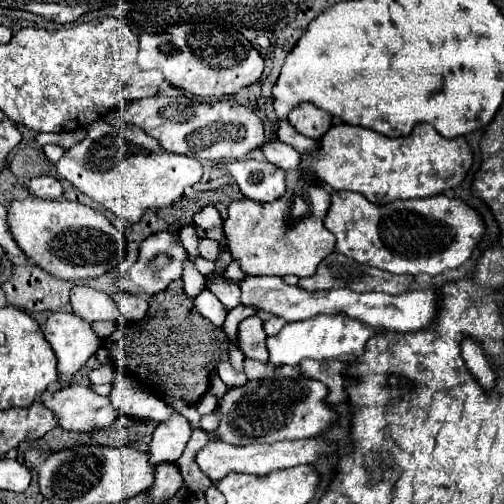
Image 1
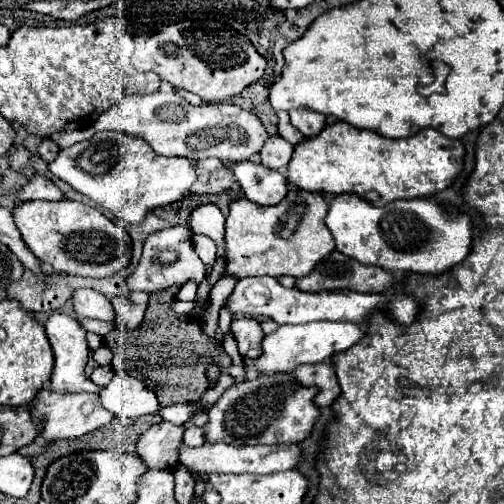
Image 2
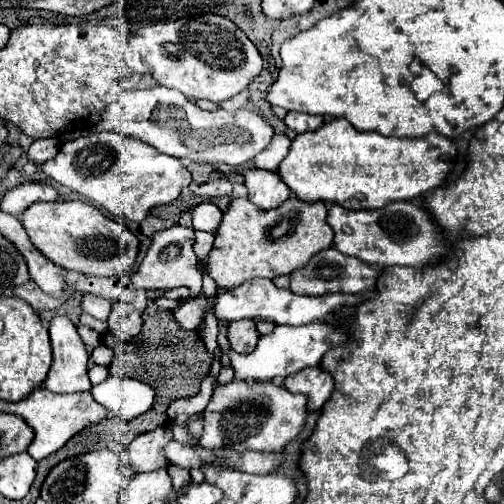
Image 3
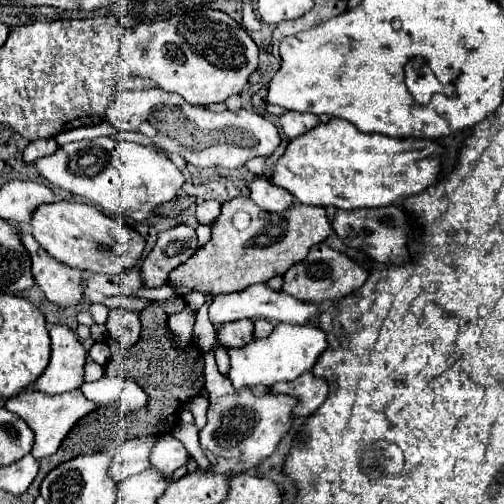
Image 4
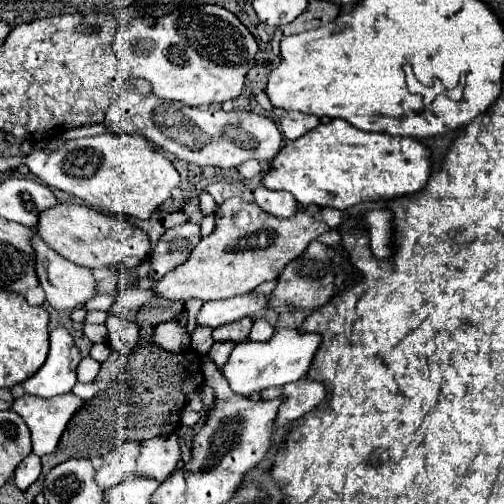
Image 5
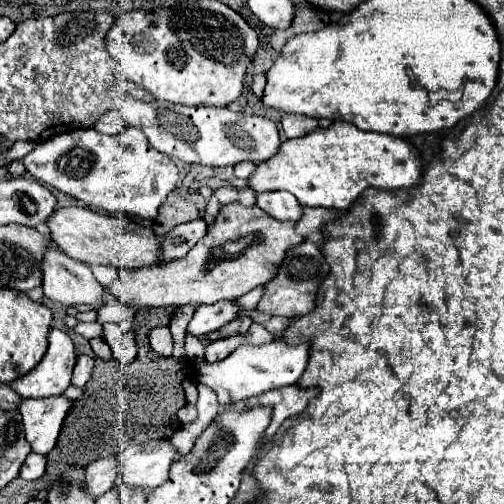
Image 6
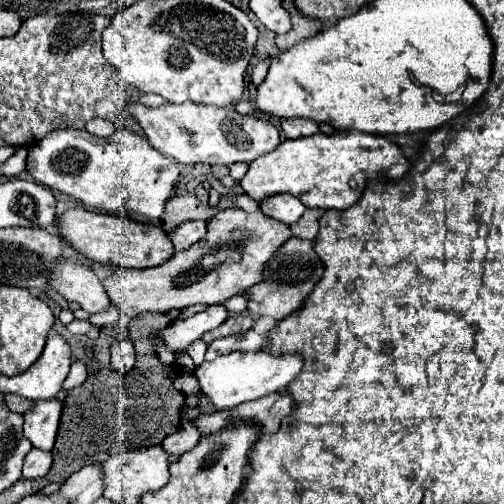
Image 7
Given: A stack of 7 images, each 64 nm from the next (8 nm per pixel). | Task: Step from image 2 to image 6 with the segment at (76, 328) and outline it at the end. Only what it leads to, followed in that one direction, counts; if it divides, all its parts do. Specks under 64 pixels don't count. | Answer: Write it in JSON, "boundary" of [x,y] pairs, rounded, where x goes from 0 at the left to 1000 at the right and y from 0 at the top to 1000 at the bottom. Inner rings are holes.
{"boundary":[[[99,655],[95,679],[83,718],[63,738],[20,762],[44,790],[115,786],[143,762],[143,734],[155,706],[135,659]]]}

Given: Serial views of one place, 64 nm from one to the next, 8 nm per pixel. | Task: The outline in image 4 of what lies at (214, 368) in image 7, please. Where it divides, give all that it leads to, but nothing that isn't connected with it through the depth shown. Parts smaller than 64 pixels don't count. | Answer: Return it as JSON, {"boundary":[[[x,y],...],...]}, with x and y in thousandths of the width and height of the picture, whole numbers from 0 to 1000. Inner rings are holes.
{"boundary":[[[552,643],[536,667],[504,675],[492,683],[492,690],[460,690],[452,694],[456,706],[456,754],[468,770],[512,770],[540,762],[556,754],[583,754],[599,738],[619,734],[627,722],[635,698],[651,690],[647,659],[631,647],[607,643],[607,647],[579,647],[579,643]]]}

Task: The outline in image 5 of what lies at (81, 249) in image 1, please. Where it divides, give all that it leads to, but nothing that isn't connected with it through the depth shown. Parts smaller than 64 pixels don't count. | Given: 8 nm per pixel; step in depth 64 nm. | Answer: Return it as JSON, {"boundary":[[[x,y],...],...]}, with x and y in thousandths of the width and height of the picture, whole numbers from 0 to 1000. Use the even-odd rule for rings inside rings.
{"boundary":[[[111,405],[103,413],[91,413],[75,429],[71,464],[123,512],[143,516],[147,524],[179,536],[187,532],[218,532],[234,540],[258,536],[278,528],[298,496],[298,476],[290,460],[246,437],[198,425],[179,409],[163,405]]]}

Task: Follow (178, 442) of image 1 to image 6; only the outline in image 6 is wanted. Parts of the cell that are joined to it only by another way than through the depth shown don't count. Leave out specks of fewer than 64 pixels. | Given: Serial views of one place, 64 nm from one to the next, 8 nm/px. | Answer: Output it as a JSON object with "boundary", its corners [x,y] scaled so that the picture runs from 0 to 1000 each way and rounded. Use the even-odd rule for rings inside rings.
{"boundary":[[[234,905],[198,909],[171,925],[171,960],[183,984],[202,984],[210,972],[226,968],[234,948]]]}

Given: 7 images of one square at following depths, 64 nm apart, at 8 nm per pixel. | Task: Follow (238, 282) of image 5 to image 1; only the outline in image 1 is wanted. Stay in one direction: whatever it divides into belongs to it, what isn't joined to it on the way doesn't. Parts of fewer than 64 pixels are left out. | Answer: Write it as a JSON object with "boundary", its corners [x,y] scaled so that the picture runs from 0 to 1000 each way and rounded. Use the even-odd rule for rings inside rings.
{"boundary":[[[607,345],[591,353],[583,373],[567,373],[563,389],[544,401],[460,401],[452,409],[452,433],[444,440],[444,464],[460,512],[476,516],[476,532],[492,548],[619,548],[635,516],[663,500],[667,476],[659,460],[651,460],[639,444],[639,433],[647,429],[655,405],[655,381]],[[595,401],[611,405],[603,425],[595,425]]]}

